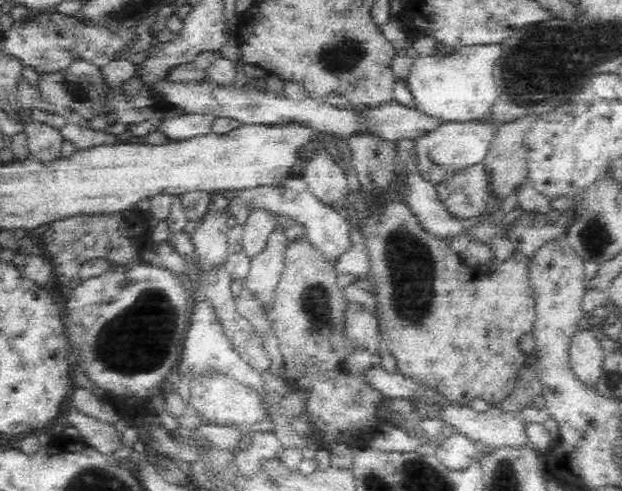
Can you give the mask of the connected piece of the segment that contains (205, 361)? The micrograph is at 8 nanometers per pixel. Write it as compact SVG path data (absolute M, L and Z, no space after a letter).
M204 301L194 306L194 313L190 317L190 326L183 340L181 361L176 369L179 374L190 371L195 375L209 365L213 365L221 369L221 371L229 372L229 374L235 376L239 382L243 383L247 388L250 388L251 391L259 397L264 419L271 420L271 418L277 414L282 413L279 410L279 406L276 405L276 400L280 400L280 396L269 389L259 369L251 366L242 356L239 356L239 354L235 352L231 341L224 335L222 325L217 321L211 304L208 301Z

